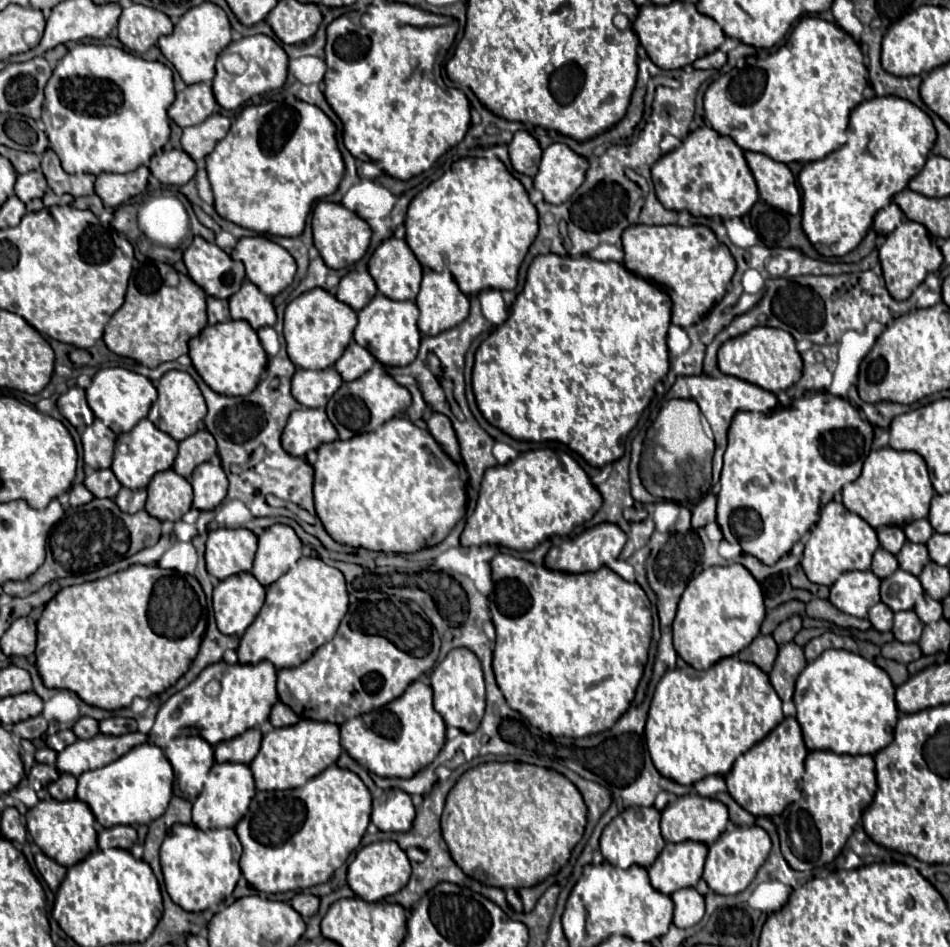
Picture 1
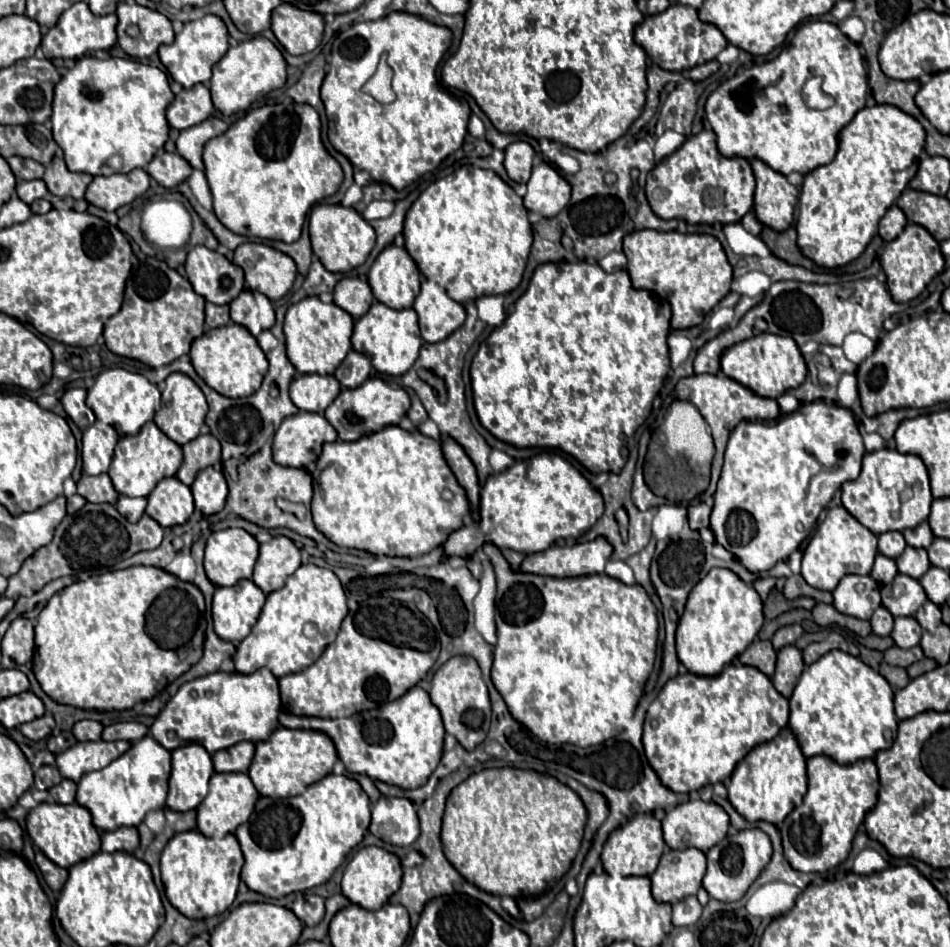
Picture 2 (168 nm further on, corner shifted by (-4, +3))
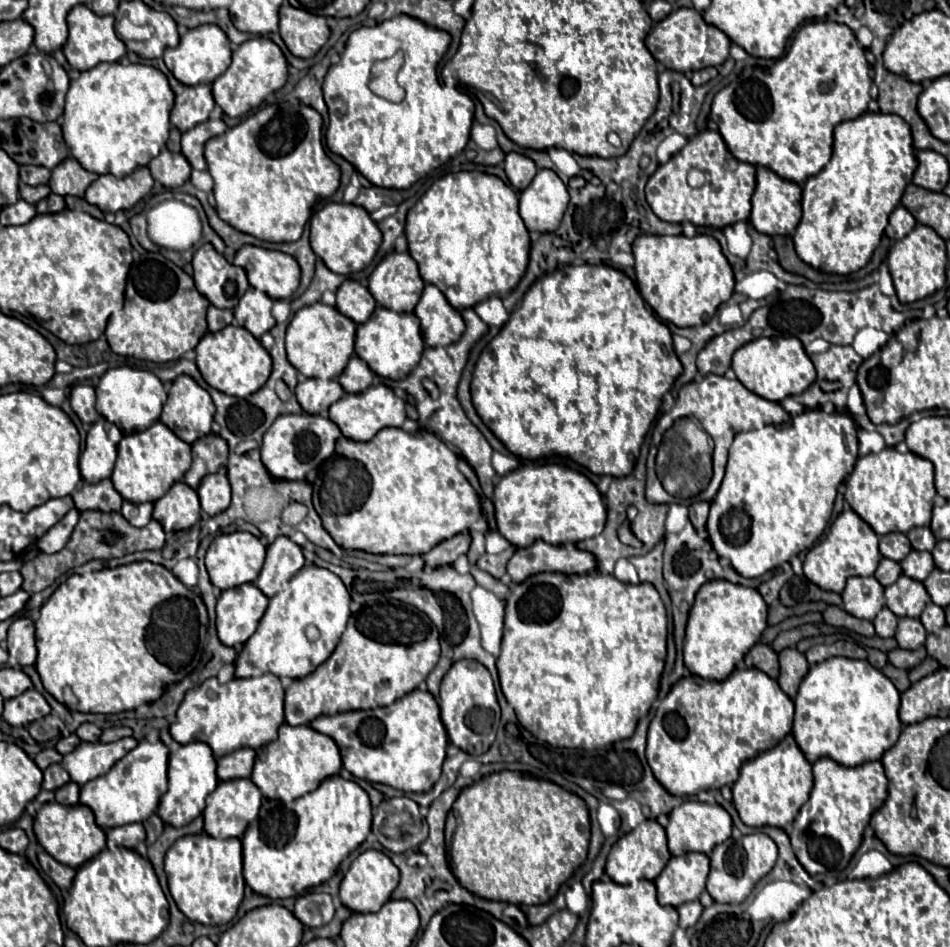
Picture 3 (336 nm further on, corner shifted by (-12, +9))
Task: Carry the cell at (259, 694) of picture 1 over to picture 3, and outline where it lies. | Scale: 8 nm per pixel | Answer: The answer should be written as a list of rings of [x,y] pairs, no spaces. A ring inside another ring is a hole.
[[[275,674],[233,678],[227,684],[219,684],[217,678],[207,678],[199,686],[187,690],[181,706],[177,708],[175,722],[169,726],[169,732],[179,744],[209,744],[215,758],[237,748],[259,748],[275,740],[279,726],[285,722],[283,696],[285,692],[281,680]]]

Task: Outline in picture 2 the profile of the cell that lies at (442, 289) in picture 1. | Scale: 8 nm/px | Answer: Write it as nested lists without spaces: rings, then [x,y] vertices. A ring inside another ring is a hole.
[[[429,280],[421,282],[421,292],[415,298],[413,310],[419,316],[421,338],[429,344],[445,340],[465,322],[465,308],[455,302],[443,286]]]

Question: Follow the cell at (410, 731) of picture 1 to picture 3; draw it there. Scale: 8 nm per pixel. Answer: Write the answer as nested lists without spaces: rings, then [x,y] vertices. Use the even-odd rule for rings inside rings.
[[[413,690],[387,708],[319,716],[309,726],[337,742],[343,766],[355,778],[389,784],[403,792],[427,792],[441,776],[449,740],[439,716],[439,704],[427,690]]]

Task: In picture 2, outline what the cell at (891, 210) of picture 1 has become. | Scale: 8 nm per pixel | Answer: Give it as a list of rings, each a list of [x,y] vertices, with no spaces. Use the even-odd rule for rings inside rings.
[[[891,206],[891,210],[887,210],[887,214],[879,222],[879,236],[885,242],[891,242],[903,232],[905,224],[907,224],[907,218],[903,210],[899,210],[899,206]]]

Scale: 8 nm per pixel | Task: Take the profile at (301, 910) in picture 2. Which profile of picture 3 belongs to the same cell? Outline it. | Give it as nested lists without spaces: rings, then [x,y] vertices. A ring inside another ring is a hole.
[[[309,892],[309,894],[297,896],[293,914],[307,928],[317,928],[317,926],[325,926],[327,922],[331,922],[331,918],[335,914],[335,908],[333,908],[333,902],[331,902],[329,894]]]

